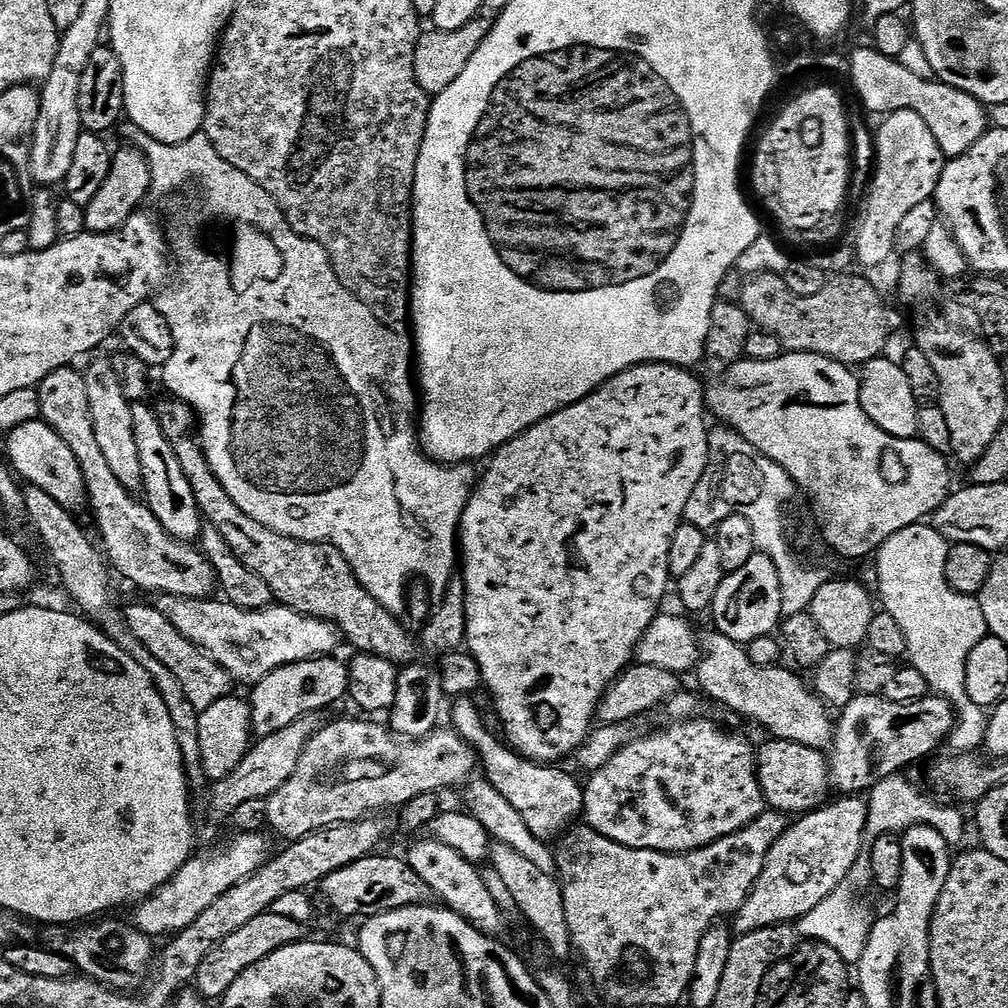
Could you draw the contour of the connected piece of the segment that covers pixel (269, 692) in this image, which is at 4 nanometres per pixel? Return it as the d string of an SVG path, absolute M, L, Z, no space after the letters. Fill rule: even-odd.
M319 656L317 660L282 666L266 674L266 678L262 678L262 682L258 682L251 689L252 732L257 737L269 736L290 726L290 722L316 714L312 712L320 712L342 698L344 700L349 695L349 665L344 660L342 662L336 659L332 656Z

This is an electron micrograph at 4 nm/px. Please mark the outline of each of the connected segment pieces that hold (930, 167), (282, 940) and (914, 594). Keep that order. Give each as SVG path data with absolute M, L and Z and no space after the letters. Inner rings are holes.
M898 110L887 113L883 117L880 129L876 132L876 169L872 172L872 181L868 184L868 197L864 200L864 209L856 220L856 233L850 237L855 248L855 263L864 268L880 268L892 256L896 248L896 231L904 224L904 219L915 208L931 201L936 195L936 187L942 176L946 157L942 146L938 146L938 138L930 134L926 122L914 114L914 110Z
M273 912L258 914L258 918L239 928L235 934L230 934L230 938L218 942L218 946L214 946L214 950L210 950L206 958L202 958L194 981L195 991L209 1002L223 1000L226 990L234 986L236 979L246 974L250 966L262 962L262 958L270 958L270 954L274 954L274 950L282 950L282 946L300 943L305 939L304 931L306 931L305 925L293 922L283 914Z
M921 522L914 526L906 526L906 530L898 530L898 534L890 534L886 542L875 553L876 584L880 587L878 600L883 611L898 622L902 634L906 634L906 660L911 667L922 674L929 689L935 695L944 697L956 710L956 726L952 730L950 745L956 754L968 754L979 749L984 743L984 735L988 729L986 712L983 707L975 705L966 694L966 662L974 646L989 635L986 618L983 617L977 597L960 596L946 582L946 554L949 543L944 536L938 534L935 528Z

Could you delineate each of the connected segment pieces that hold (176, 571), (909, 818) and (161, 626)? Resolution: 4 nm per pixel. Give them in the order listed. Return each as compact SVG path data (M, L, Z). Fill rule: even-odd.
M72 366L59 368L39 384L40 419L56 431L58 438L74 450L74 458L78 458L84 475L84 488L88 492L87 503L90 508L92 504L92 512L96 515L96 524L100 527L99 543L111 571L119 579L121 576L134 587L156 596L209 599L217 591L218 581L199 547L170 535L162 522L154 518L147 503L138 504L136 498L118 482L118 478L114 478L106 458L102 458L102 450L98 450L98 437L94 434L94 422L90 419L90 397L86 395L84 374L76 370Z
M897 774L878 782L872 791L867 793L866 803L868 806L868 831L869 837L886 836L899 834L919 824L928 825L942 834L942 838L950 846L964 836L964 816L955 812L952 808L939 808L928 796L923 796L910 781L907 775Z
M149 603L148 605L132 604L129 608L125 607L123 613L130 634L134 634L134 638L138 638L138 642L142 642L142 646L146 646L146 650L150 650L150 654L154 654L154 658L158 658L158 662L162 662L162 666L166 666L166 670L170 670L174 678L178 678L178 682L182 682L186 690L186 698L190 698L196 712L210 710L214 702L233 695L232 675L222 670L222 666L214 662L214 658L210 658L202 649L194 646L194 642L182 638L182 634L178 634L178 629L162 614L158 614L154 606Z

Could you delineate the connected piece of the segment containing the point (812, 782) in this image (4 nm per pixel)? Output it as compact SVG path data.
M775 738L765 741L755 753L756 778L760 783L765 805L771 811L783 812L789 818L799 818L829 803L828 792L830 793L832 783L828 773L828 758L821 749Z

